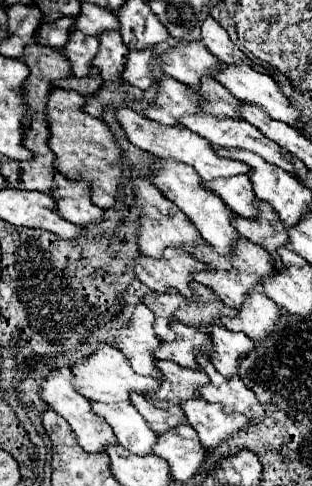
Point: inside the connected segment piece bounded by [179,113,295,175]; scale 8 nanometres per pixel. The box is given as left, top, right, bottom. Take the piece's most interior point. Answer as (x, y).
(235, 133)

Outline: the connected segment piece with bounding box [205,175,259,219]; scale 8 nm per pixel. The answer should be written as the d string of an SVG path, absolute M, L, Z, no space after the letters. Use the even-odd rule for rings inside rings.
M235 175L235 177L219 177L215 181L205 181L205 187L215 191L231 211L235 211L241 217L259 217L259 207L255 205L257 197L251 187L251 179L247 175Z

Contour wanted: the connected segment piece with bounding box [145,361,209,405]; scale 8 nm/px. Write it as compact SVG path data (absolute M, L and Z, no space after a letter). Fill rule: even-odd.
M157 361L157 367L163 371L165 379L159 381L161 389L153 393L145 393L147 399L165 399L169 403L183 403L183 399L195 399L199 397L201 385L209 383L209 377L205 371L193 371L179 367L171 361Z

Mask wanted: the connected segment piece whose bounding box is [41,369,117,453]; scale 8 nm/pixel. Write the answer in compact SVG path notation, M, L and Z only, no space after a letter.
M71 369L53 371L41 385L41 397L43 397L43 401L49 403L49 407L53 411L57 411L71 425L71 429L77 435L77 443L85 451L105 453L107 443L117 443L111 427L107 427L107 423L103 423L103 419L99 419L99 415L95 415L95 411L91 411L91 401L83 399L83 395L79 395L79 391L75 391L75 383L71 383Z

